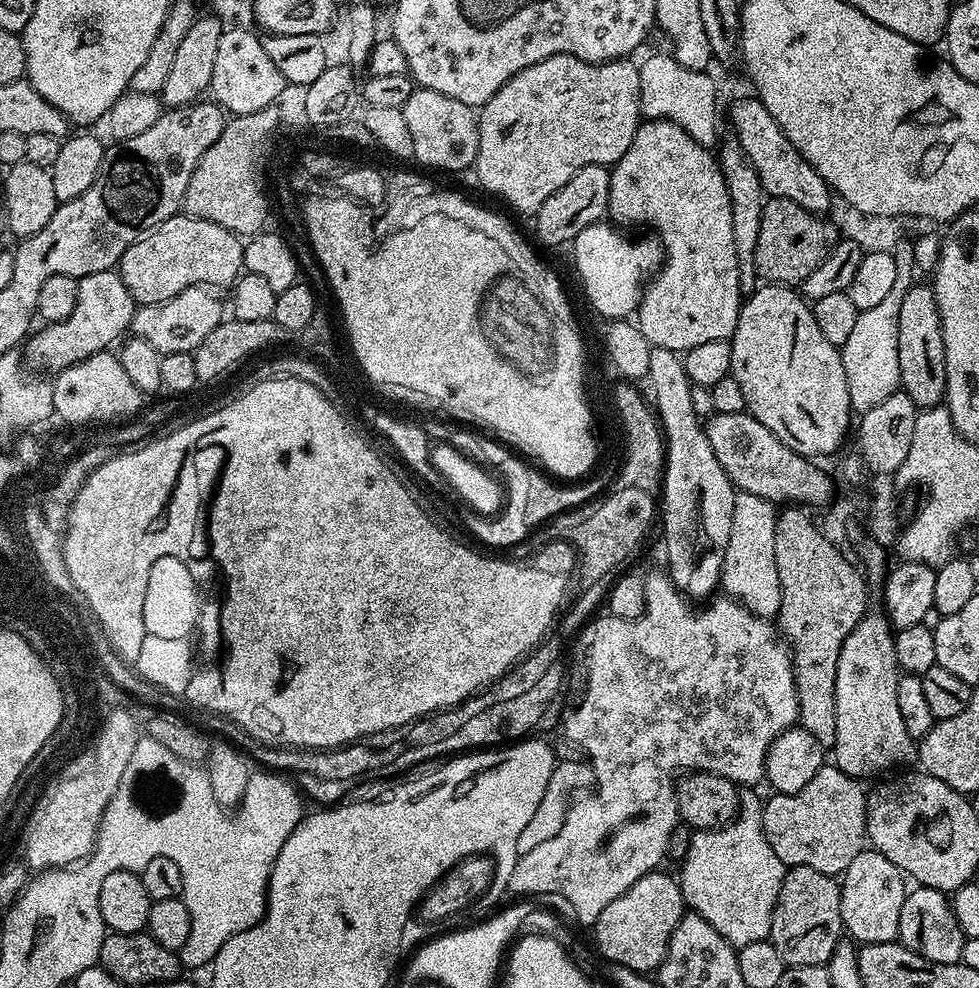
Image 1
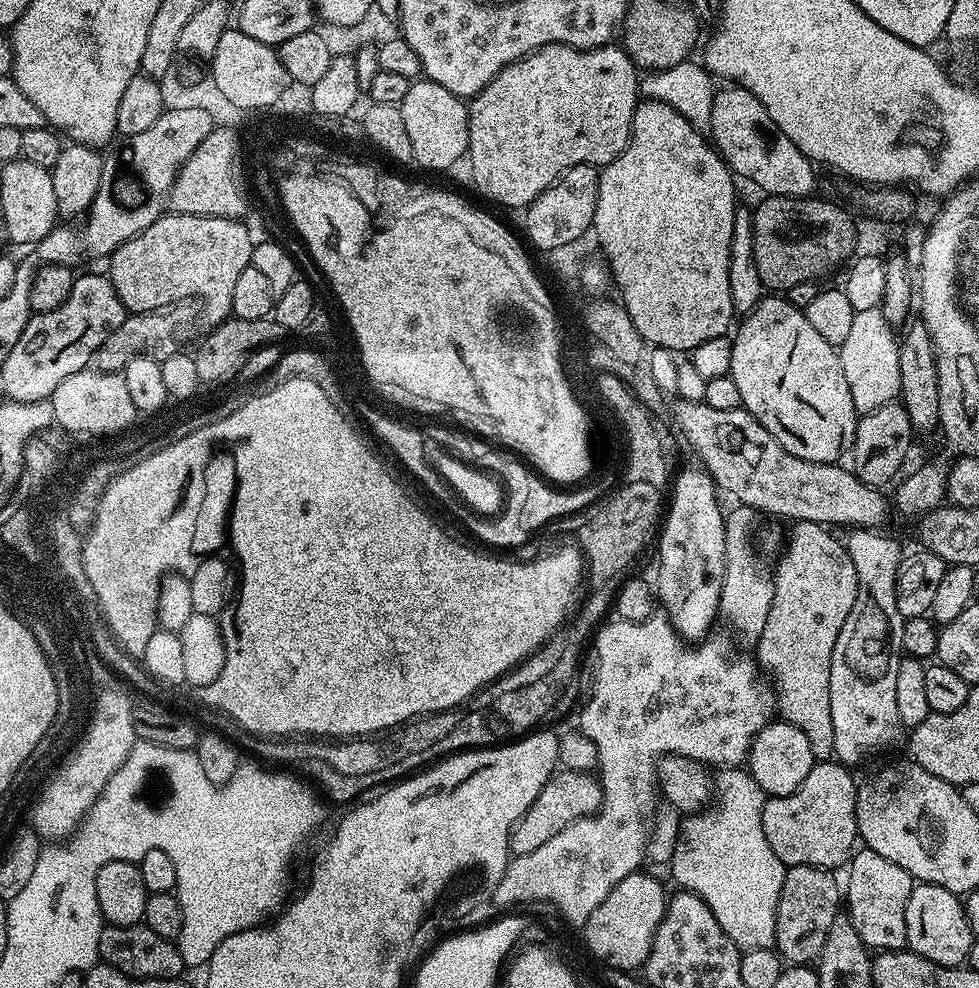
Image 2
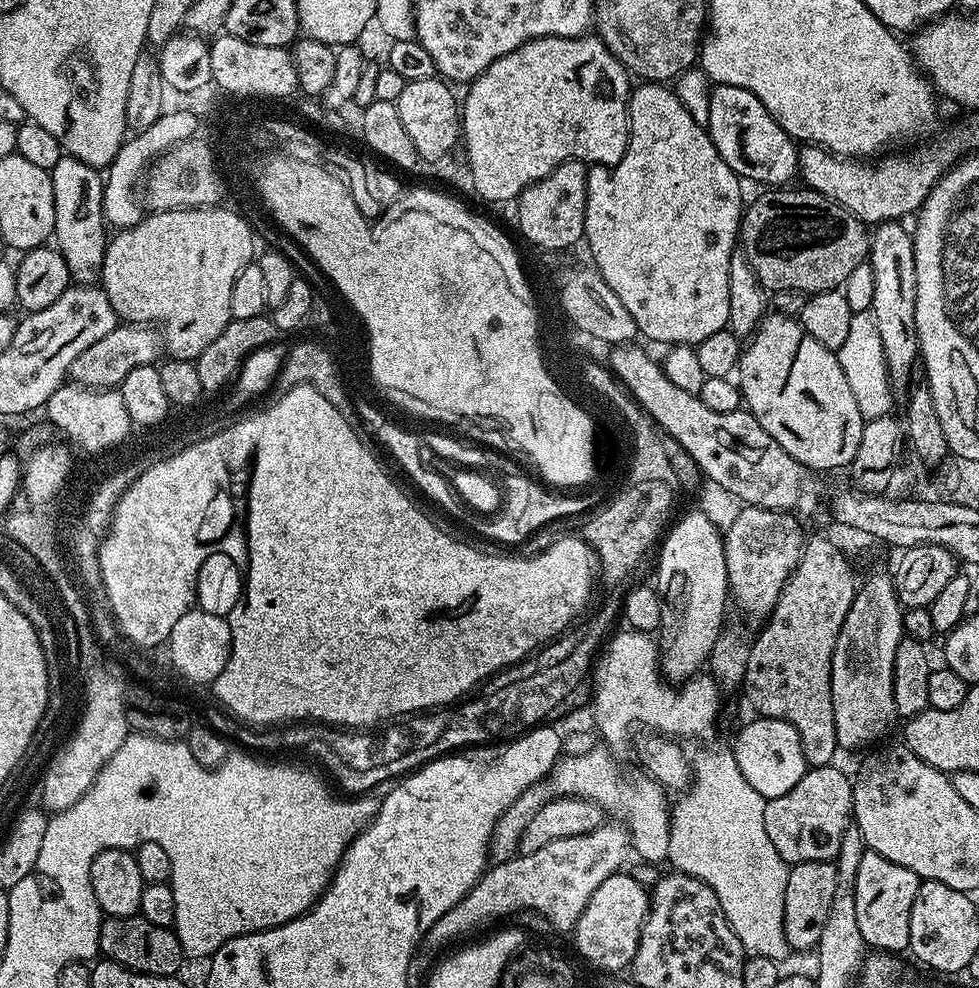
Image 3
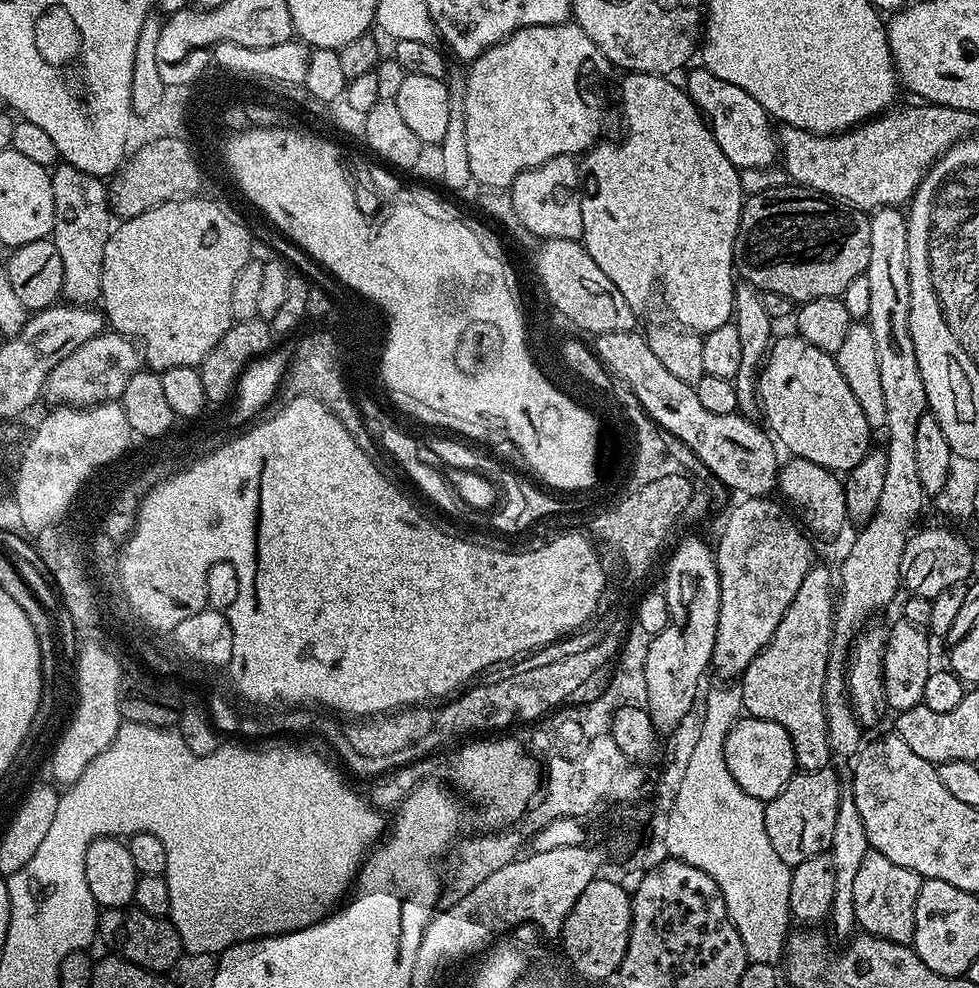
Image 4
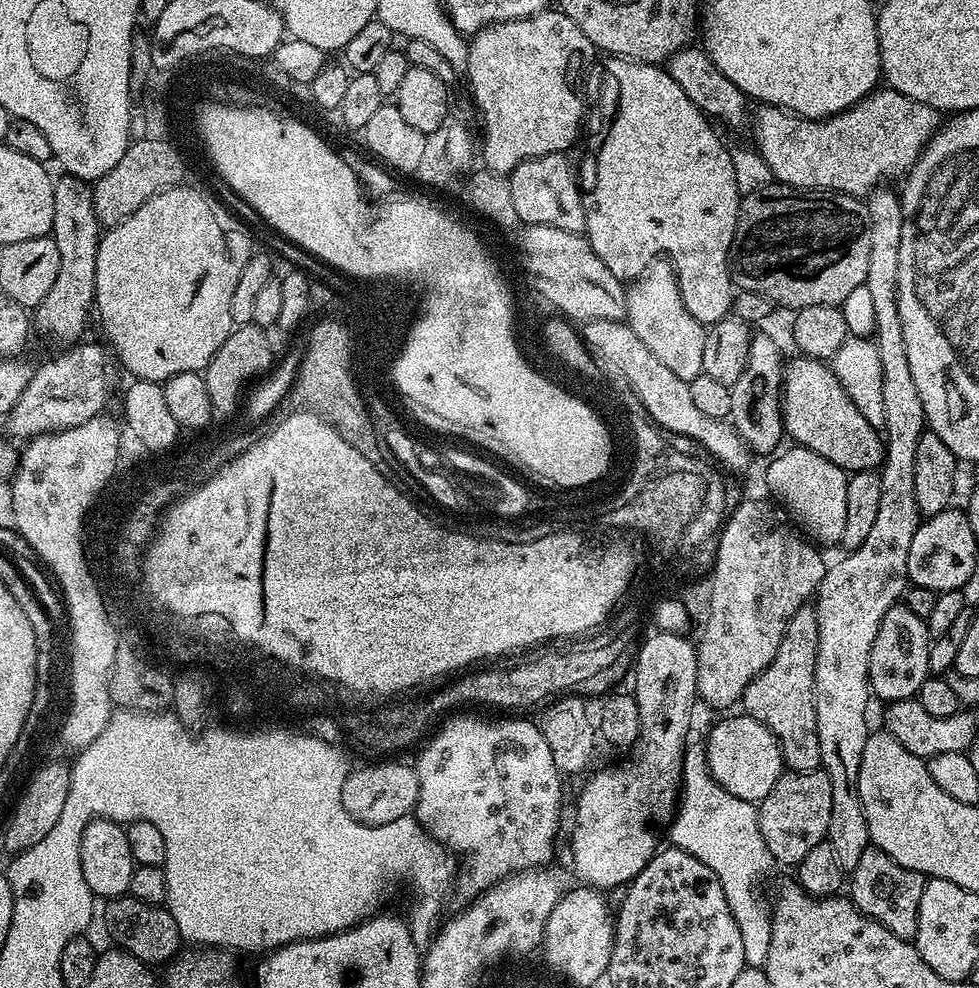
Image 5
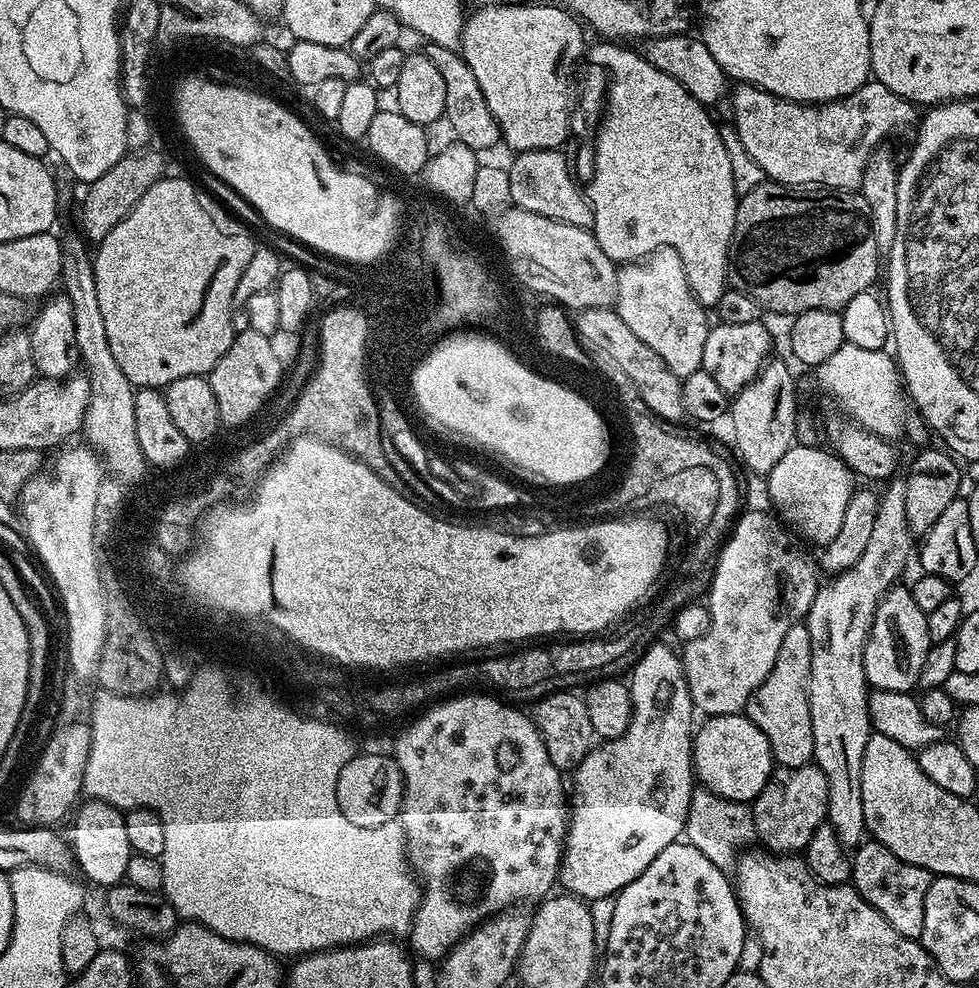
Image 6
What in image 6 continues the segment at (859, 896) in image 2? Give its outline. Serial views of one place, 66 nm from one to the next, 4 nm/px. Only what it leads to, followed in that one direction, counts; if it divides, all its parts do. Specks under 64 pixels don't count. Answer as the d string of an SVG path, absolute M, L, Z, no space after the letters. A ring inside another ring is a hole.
M869 839L855 849L851 857L853 888L898 930L898 934L906 934L912 940L919 940L922 934L922 914L926 910L926 890L930 890L934 879L931 872L922 866L914 866L902 858L898 858L886 846Z

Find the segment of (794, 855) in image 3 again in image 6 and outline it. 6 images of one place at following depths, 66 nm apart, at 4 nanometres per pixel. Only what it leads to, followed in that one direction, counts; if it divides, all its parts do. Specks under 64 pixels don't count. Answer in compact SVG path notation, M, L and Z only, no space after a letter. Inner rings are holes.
M815 763L797 768L777 767L764 789L751 801L755 839L773 854L800 854L807 848L814 830L825 823L828 814L826 774Z

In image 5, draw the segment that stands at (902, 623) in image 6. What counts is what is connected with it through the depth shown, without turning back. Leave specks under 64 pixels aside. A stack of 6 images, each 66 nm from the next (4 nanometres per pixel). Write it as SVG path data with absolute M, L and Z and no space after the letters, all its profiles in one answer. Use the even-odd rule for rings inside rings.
M901 602L886 610L878 634L874 634L874 646L870 650L868 663L868 687L871 695L883 702L910 700L919 693L922 682L930 675L928 649L930 637L925 617L914 614L908 605Z

